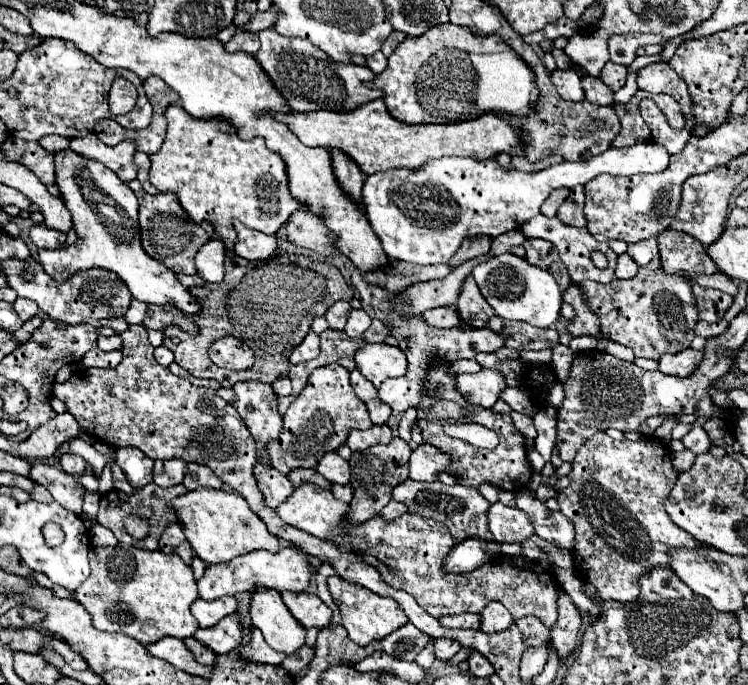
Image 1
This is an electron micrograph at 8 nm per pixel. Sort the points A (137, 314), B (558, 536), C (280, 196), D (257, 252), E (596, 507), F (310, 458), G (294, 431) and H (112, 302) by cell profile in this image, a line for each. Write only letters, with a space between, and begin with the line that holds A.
A
B
C
D
E
F G
H

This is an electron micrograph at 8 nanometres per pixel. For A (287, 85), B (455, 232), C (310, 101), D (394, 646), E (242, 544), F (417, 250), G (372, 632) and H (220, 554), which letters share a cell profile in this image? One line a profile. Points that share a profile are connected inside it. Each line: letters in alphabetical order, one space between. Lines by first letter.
A C
B F
D
E H
G

